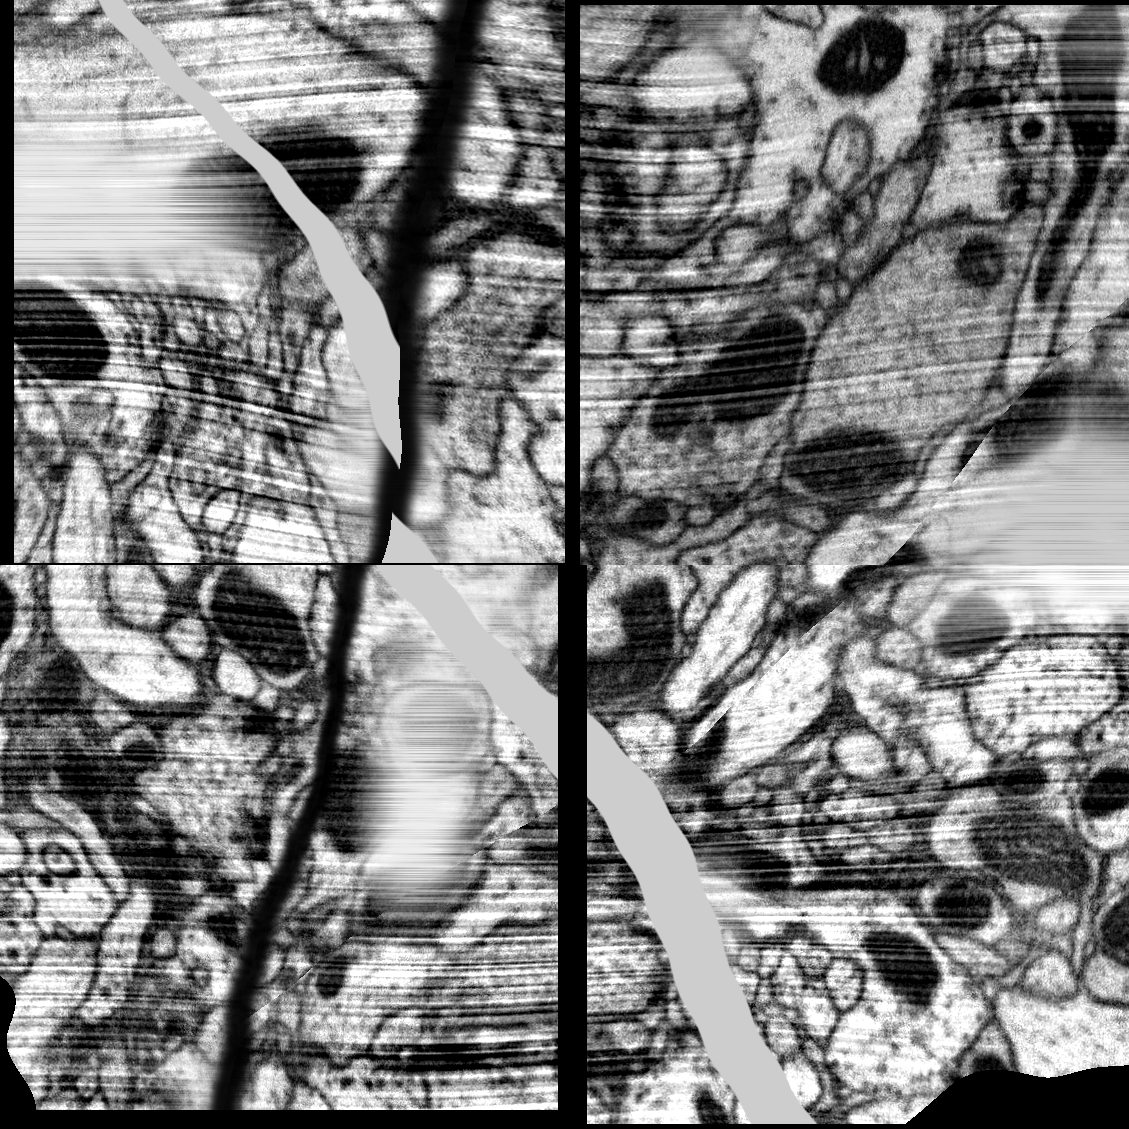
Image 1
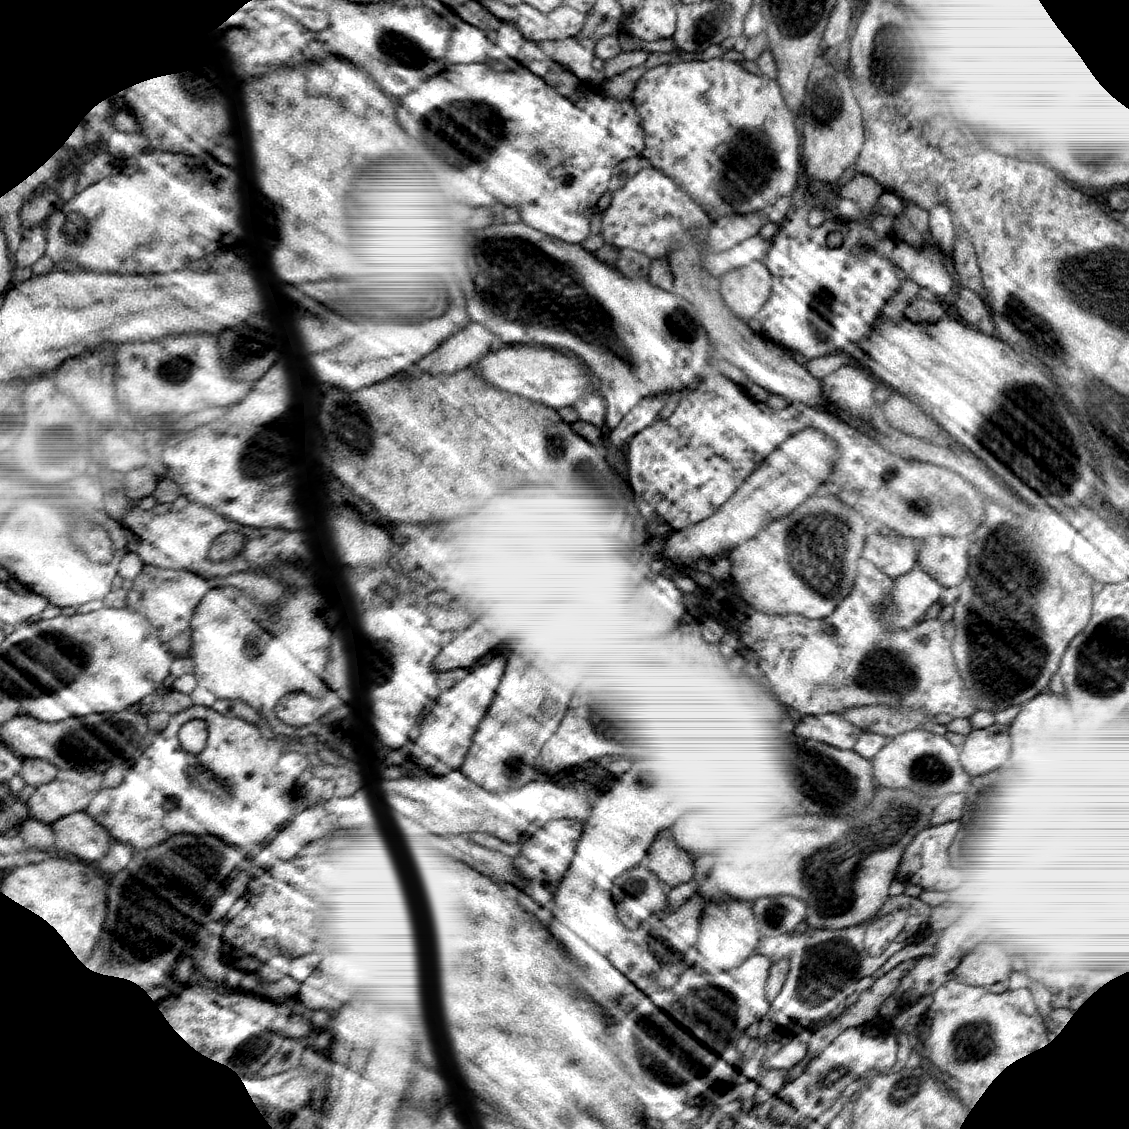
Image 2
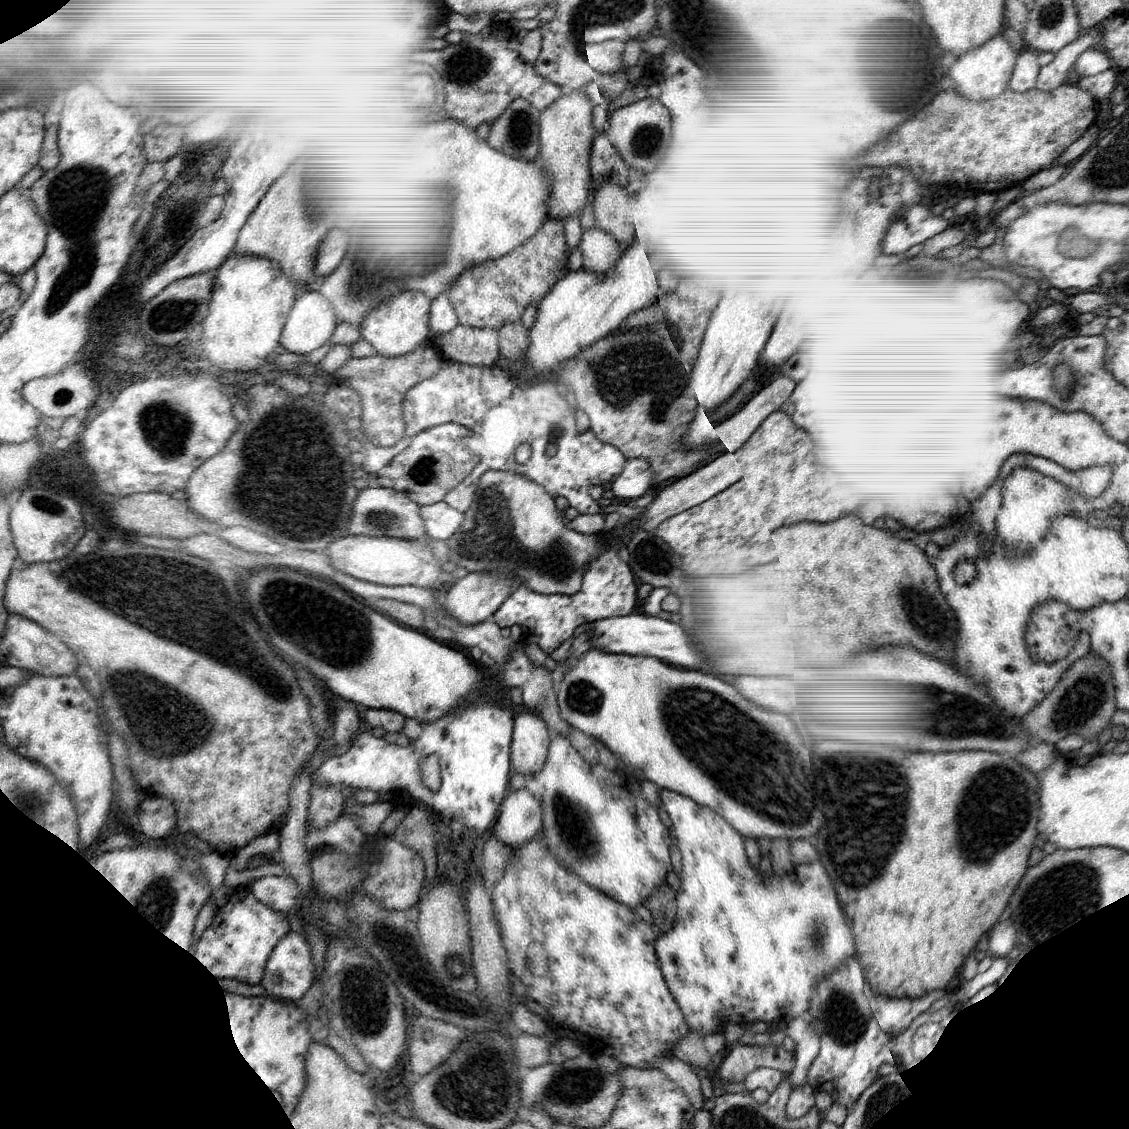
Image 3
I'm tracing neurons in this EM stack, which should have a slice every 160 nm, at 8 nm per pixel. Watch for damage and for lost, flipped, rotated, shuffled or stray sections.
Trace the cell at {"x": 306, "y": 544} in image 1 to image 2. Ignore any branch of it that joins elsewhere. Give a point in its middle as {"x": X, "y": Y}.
{"x": 842, "y": 866}

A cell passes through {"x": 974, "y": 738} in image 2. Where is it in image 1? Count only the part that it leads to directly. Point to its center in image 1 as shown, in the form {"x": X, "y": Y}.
{"x": 235, "y": 677}

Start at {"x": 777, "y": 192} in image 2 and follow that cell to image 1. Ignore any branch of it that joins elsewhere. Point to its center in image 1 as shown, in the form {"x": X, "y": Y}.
{"x": 1064, "y": 683}

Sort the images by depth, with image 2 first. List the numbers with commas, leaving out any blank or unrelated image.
2, 3, 1

